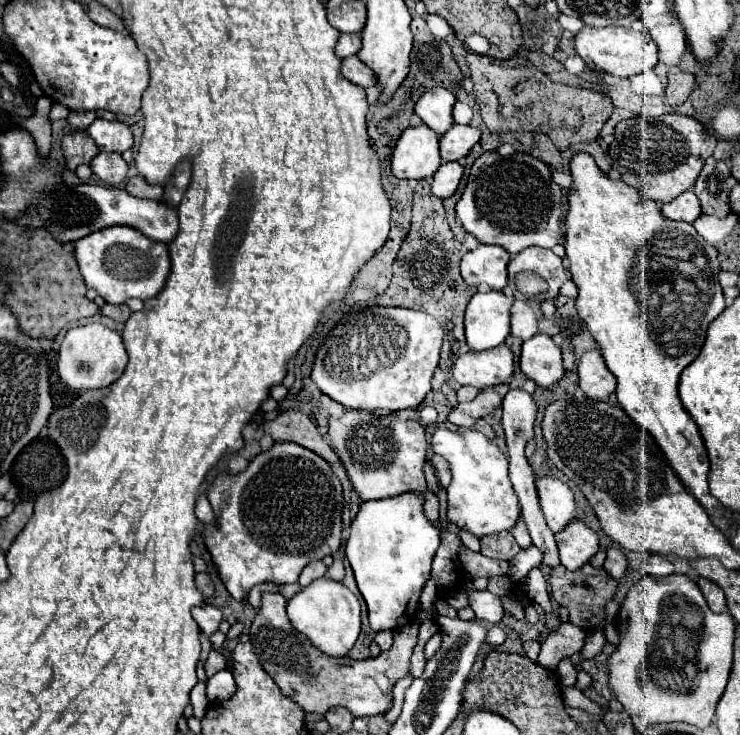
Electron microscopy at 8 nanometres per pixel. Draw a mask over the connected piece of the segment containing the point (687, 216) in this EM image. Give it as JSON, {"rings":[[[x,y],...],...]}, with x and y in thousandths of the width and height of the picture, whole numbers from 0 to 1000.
{"rings":[[[931,257],[926,263],[920,263],[918,268],[912,268],[909,273],[899,276],[893,282],[893,287],[901,293],[901,298],[909,298],[909,301],[928,301],[928,303],[936,303],[947,287],[945,287],[945,276],[942,276],[942,265]]]}

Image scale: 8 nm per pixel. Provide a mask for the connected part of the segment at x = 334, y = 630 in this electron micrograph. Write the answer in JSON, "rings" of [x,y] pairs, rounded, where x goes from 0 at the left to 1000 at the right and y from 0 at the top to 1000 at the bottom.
{"rings":[[[442,785],[426,788],[388,818],[388,837],[396,853],[415,864],[428,883],[447,894],[466,894],[480,878],[488,856],[485,834],[485,815],[464,793]]]}

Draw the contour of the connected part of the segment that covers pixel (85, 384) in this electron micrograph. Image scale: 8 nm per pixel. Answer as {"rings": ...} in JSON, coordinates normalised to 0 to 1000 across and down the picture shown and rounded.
{"rings":[[[118,439],[109,445],[99,445],[91,450],[88,461],[82,464],[80,475],[80,491],[77,491],[77,505],[80,513],[104,532],[118,532],[118,529],[136,529],[150,521],[155,521],[172,497],[172,478],[166,472],[164,456],[139,439]]]}

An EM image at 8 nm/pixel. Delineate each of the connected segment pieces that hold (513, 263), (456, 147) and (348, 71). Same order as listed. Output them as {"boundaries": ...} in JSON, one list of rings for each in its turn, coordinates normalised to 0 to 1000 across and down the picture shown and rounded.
{"boundaries":[[[[715,336],[709,341],[704,341],[701,347],[693,347],[688,355],[688,388],[691,393],[696,390],[696,380],[704,369],[720,369],[728,380],[734,380],[739,385],[739,396],[728,399],[726,396],[726,407],[734,410],[745,410],[747,404],[753,404],[758,388],[766,382],[766,369],[761,363],[758,350],[753,350],[747,341],[734,339],[734,336]]],[[[612,170],[601,184],[596,184],[593,200],[601,219],[626,216],[636,200],[650,189],[650,178],[636,170]]],[[[482,75],[469,78],[469,80],[461,83],[461,102],[464,102],[469,110],[474,110],[477,116],[485,116],[485,118],[491,118],[491,121],[507,116],[507,102],[504,102],[504,97],[501,97],[493,86],[488,86]]]]}

